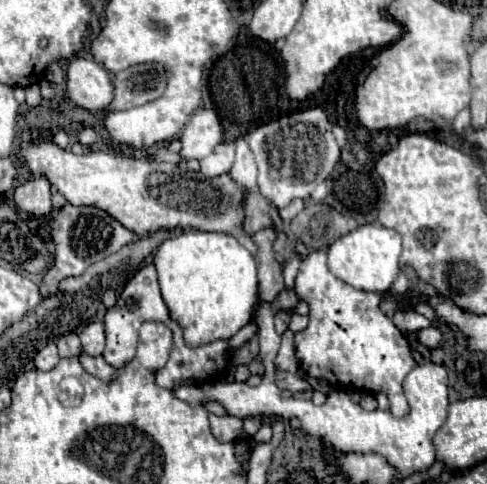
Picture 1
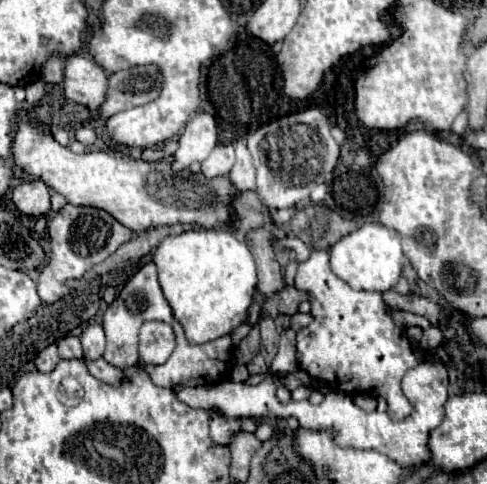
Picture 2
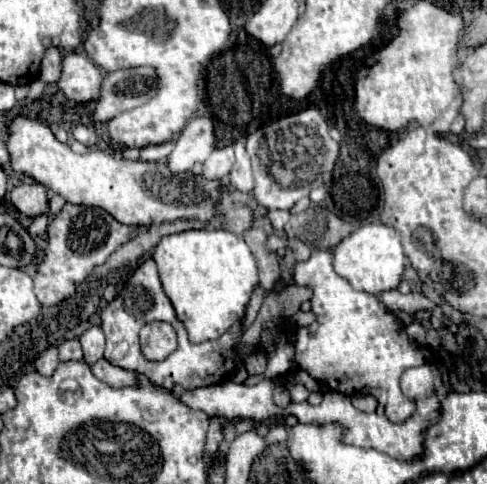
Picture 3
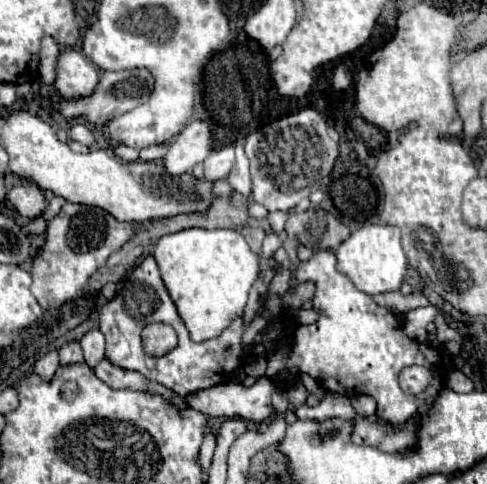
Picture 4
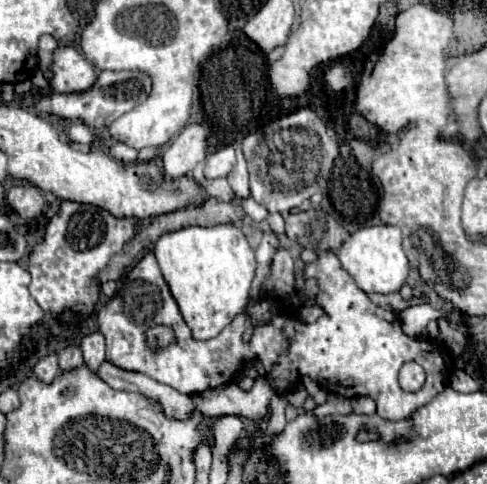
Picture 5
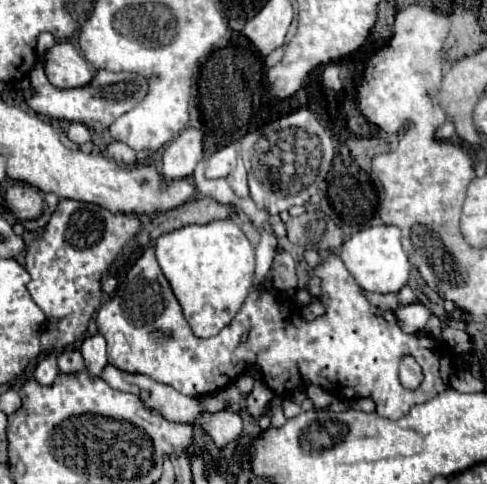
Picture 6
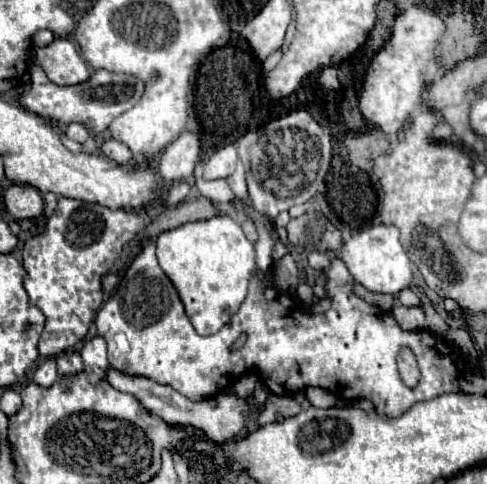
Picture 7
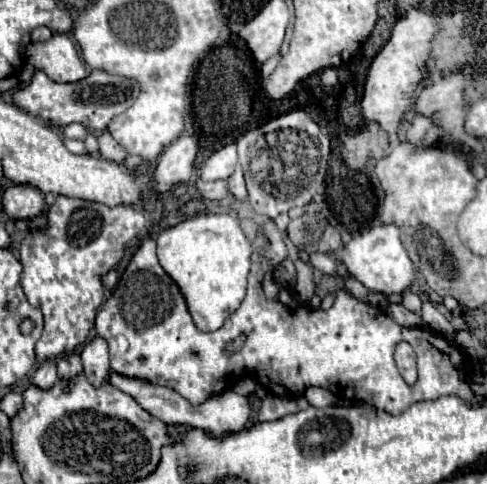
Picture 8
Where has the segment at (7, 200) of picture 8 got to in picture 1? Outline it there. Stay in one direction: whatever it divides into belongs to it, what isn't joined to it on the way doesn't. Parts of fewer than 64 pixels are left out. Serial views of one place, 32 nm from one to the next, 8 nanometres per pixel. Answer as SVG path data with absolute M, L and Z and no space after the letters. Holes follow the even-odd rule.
M36 176L34 180L28 180L26 184L18 186L14 190L14 202L16 206L36 218L48 216L52 212L52 194L50 194L50 182L46 176Z

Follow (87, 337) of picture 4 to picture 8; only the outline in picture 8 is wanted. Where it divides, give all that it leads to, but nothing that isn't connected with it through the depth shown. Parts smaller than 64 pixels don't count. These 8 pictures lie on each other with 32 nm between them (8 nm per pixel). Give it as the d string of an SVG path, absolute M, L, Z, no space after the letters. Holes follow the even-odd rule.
M96 336L82 348L82 364L84 364L84 374L92 386L100 386L104 380L108 380L110 360L104 338Z

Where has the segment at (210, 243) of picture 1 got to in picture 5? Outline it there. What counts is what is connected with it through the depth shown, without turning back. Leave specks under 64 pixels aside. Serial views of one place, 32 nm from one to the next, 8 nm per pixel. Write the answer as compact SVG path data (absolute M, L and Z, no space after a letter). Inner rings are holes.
M190 226L164 234L154 246L154 256L194 340L218 336L246 308L256 258L238 226Z

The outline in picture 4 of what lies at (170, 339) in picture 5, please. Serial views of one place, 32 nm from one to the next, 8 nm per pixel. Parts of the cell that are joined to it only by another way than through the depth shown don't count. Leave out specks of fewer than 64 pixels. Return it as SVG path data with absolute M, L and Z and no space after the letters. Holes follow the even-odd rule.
M154 322L142 330L142 346L148 356L166 356L176 346L176 334L170 324Z

